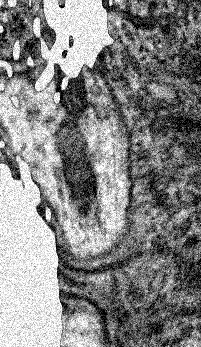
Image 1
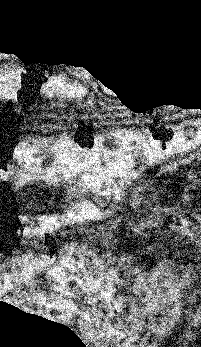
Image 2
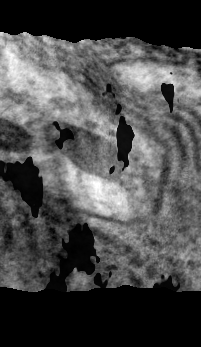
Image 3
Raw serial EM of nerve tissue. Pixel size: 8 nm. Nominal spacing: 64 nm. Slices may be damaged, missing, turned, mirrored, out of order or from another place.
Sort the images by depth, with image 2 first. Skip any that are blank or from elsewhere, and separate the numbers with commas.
2, 3, 1

